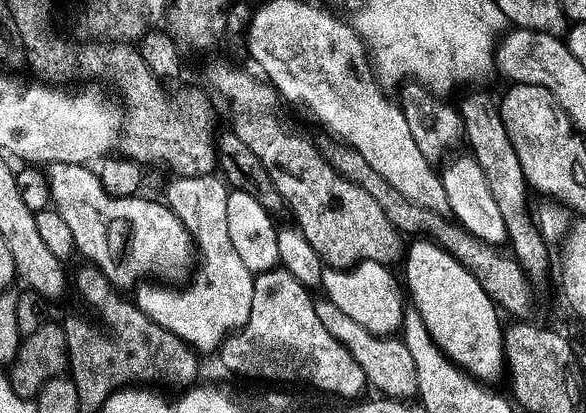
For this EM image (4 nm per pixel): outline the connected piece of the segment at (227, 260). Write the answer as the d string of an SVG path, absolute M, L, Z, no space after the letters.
M217 175L198 176L195 179L178 178L173 182L164 198L168 207L182 219L184 226L194 238L196 252L200 257L200 263L197 265L198 273L196 268L193 273L194 281L182 289L172 288L176 286L159 286L154 282L143 283L137 289L136 303L149 320L156 322L156 326L168 330L168 334L176 334L176 338L180 338L195 352L217 353L226 343L226 339L235 332L241 332L242 327L248 322L252 314L252 294L256 276L248 270L248 266L244 266L244 261L240 259L240 253L232 242L232 230L228 230L228 198L231 193L228 184Z

